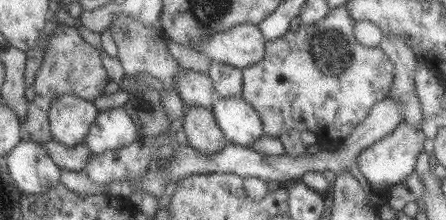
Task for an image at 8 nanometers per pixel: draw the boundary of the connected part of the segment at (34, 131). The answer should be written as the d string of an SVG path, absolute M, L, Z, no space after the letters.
M59 26L59 29L50 37L41 68L36 73L33 85L35 87L34 101L28 104L26 118L20 125L23 140L35 141L37 144L43 144L52 137L48 114L53 100L65 94L73 94L77 98L93 103L105 93L105 88L110 82L103 68L99 50L82 40L77 29Z

